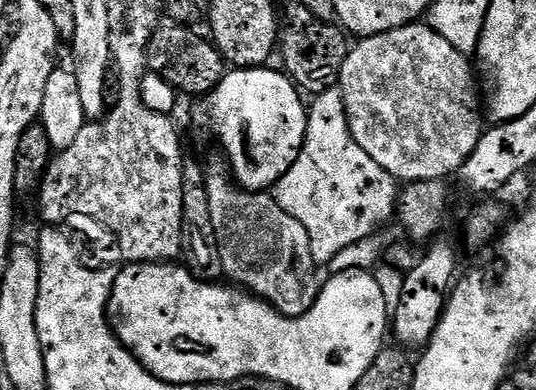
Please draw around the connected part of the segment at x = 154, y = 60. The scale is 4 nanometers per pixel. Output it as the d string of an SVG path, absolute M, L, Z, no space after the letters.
M160 26L152 34L147 46L147 71L165 78L175 87L176 93L206 97L223 81L229 68L222 54L210 39L194 36L187 26Z

